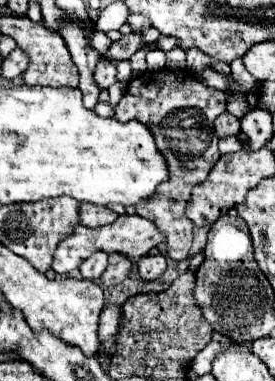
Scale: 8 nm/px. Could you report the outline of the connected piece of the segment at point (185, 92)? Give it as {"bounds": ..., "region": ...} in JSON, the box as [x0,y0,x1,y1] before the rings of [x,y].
{"bounds":[116,69,226,261],"region":[[[162,69],[158,73],[140,73],[134,77],[124,91],[116,107],[116,119],[120,121],[140,121],[154,133],[158,151],[166,157],[170,165],[170,181],[164,181],[154,191],[154,197],[146,205],[136,205],[136,215],[154,221],[160,233],[166,237],[166,255],[174,261],[184,261],[190,257],[192,245],[192,221],[184,215],[186,201],[192,187],[202,183],[210,169],[220,159],[218,137],[214,133],[214,119],[226,111],[226,95],[218,89],[204,85],[194,77],[182,75],[182,71]]]}

